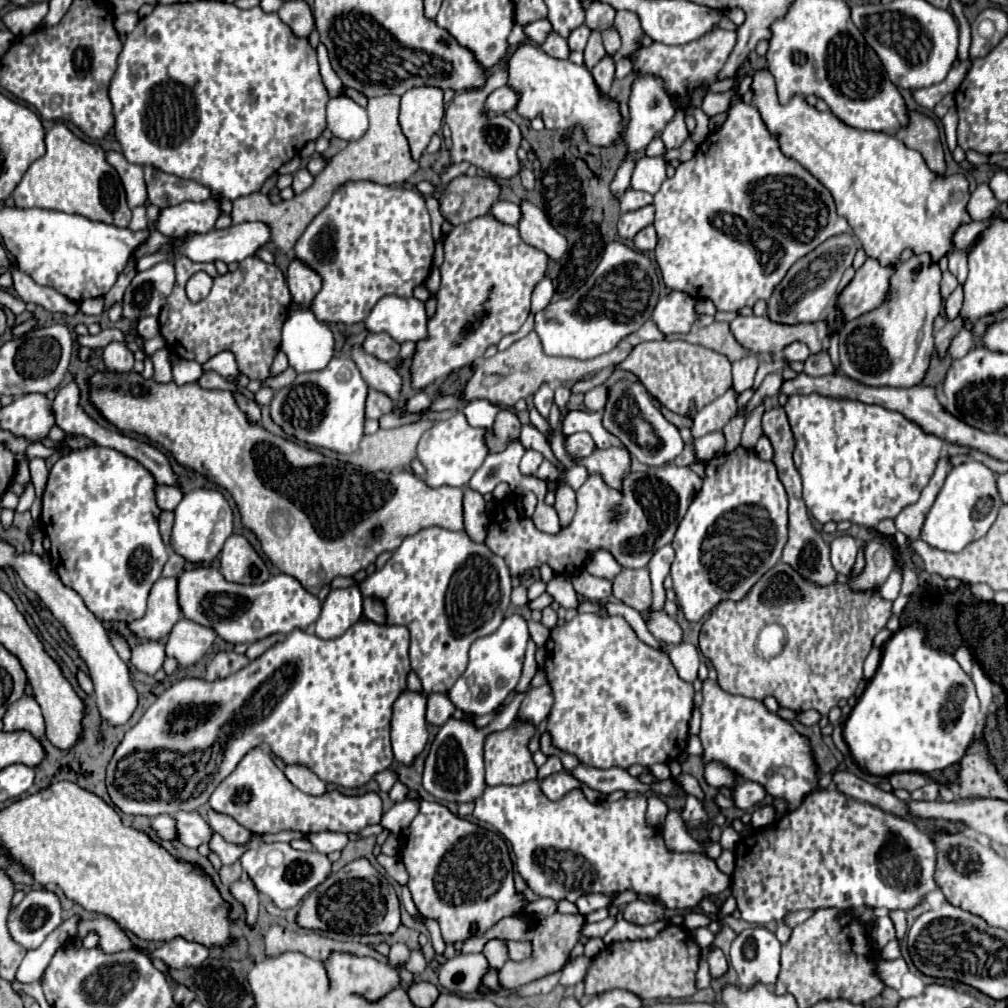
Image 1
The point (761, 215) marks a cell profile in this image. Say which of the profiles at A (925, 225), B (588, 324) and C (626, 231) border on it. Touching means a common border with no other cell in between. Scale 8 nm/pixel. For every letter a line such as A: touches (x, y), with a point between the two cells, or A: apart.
A: touches (800, 165)
B: touches (656, 268)
C: touches (654, 214)

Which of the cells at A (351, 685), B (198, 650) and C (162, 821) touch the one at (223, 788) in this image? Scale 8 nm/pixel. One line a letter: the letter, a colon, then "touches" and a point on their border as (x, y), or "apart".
A: touches (237, 764)
B: apart
C: apart

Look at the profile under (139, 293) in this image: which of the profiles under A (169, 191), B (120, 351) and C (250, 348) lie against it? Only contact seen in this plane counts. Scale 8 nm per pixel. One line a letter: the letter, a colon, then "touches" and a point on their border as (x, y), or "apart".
A: apart
B: apart
C: touches (172, 289)

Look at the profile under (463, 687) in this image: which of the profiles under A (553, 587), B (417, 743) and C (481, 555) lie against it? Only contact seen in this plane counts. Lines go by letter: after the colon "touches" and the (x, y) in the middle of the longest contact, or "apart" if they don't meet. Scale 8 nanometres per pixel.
A: apart
B: apart
C: touches (468, 654)

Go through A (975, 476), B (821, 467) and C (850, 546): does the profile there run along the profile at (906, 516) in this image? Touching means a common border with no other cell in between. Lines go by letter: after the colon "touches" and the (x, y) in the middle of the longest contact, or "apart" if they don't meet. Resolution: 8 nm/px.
A: touches (933, 502)
B: touches (921, 490)
C: apart

